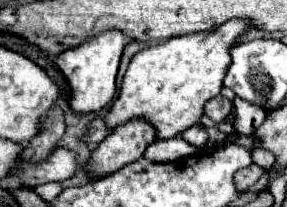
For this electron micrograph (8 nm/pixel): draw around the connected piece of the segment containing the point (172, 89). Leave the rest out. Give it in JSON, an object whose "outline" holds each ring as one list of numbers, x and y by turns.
{"outline":[[237,18,221,24,211,32,199,32,187,36,187,40,167,40,137,52,125,72,119,98,113,102,105,116,107,126,115,128,135,116,141,116,155,126,161,140,167,140,199,124,203,116,203,104,219,96,223,88,225,72,231,66,229,50,251,28,255,28,251,20]]}

